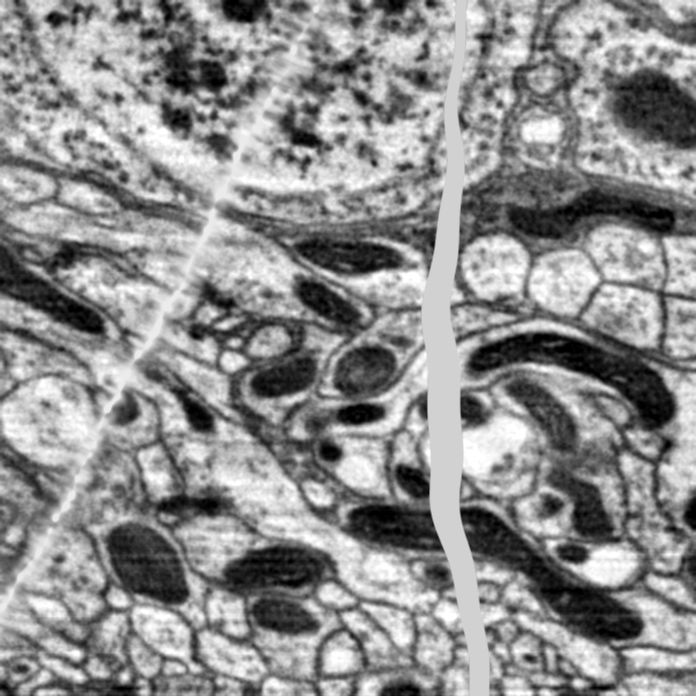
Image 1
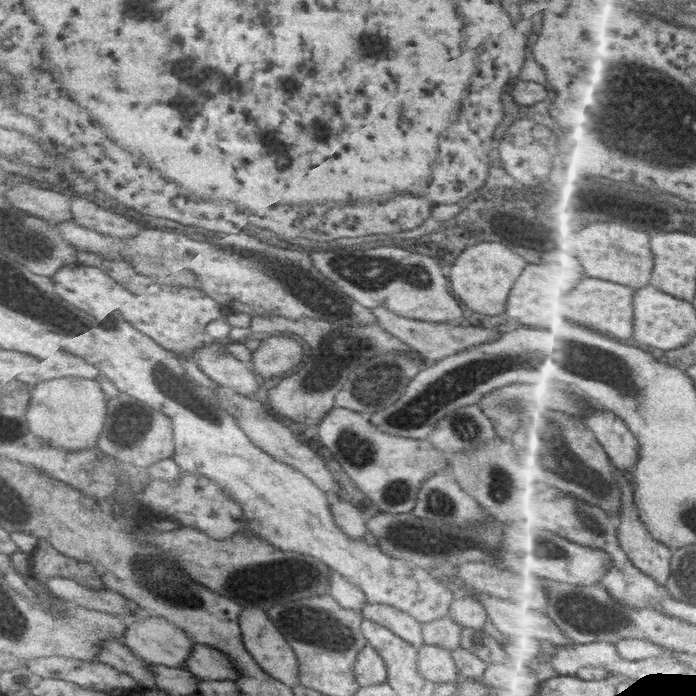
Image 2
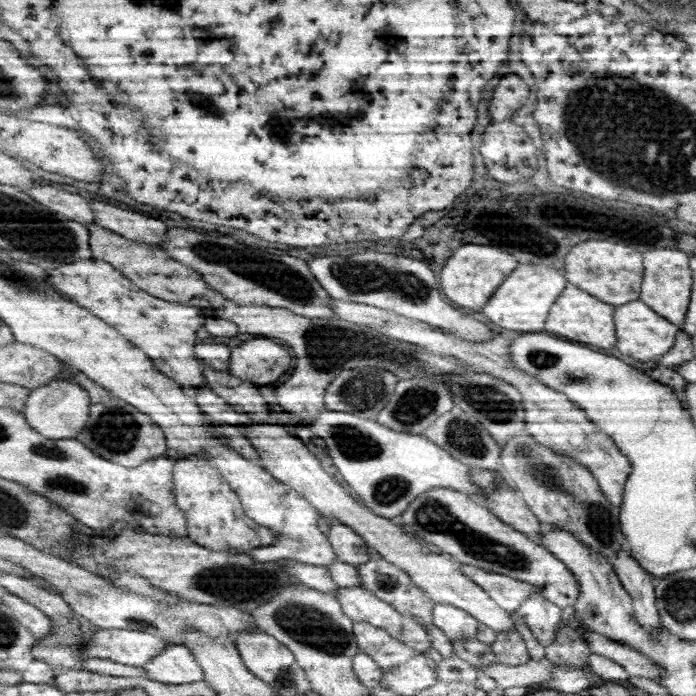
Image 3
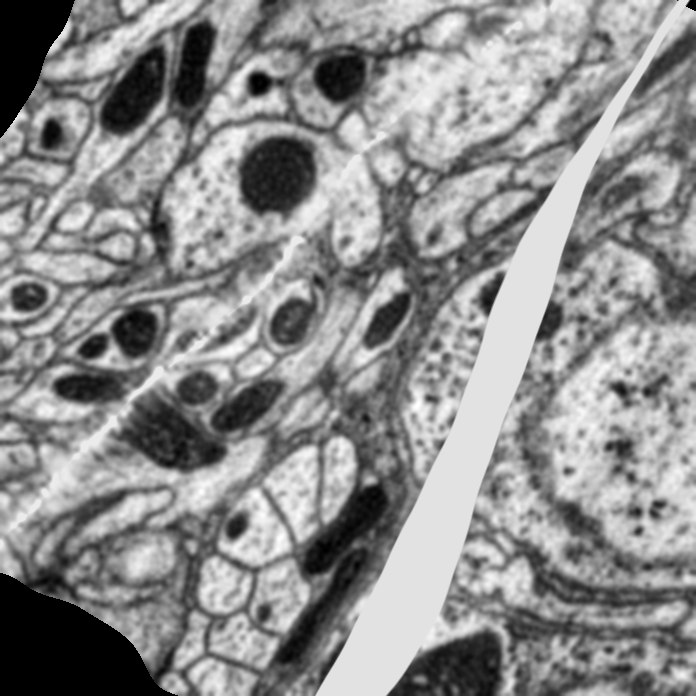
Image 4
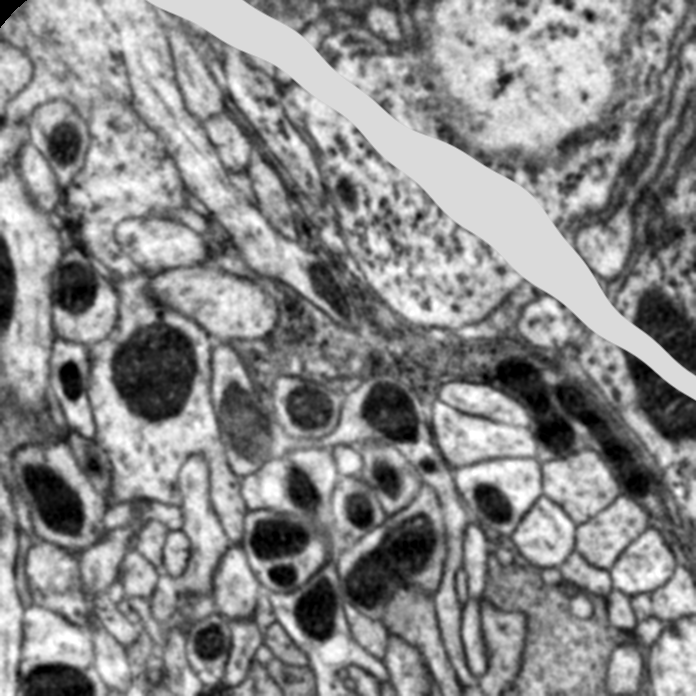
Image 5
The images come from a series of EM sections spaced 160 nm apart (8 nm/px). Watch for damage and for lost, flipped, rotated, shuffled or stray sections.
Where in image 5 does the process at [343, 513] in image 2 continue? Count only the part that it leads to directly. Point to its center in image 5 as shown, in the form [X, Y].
[176, 560]

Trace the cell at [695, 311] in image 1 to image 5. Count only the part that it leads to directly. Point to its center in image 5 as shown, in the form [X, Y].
[545, 535]

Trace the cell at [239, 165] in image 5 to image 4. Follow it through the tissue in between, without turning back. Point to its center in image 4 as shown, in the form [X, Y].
[552, 165]

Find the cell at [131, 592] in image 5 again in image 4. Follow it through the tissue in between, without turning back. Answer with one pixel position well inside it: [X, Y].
[73, 220]

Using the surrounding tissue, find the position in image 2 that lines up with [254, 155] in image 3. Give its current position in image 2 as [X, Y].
[244, 169]

